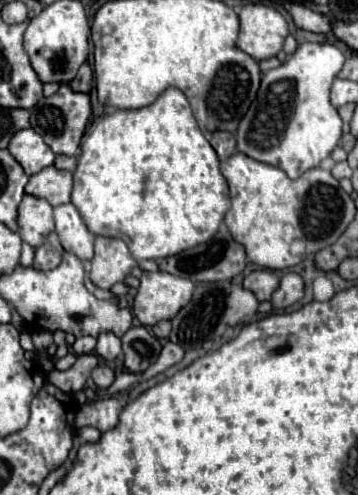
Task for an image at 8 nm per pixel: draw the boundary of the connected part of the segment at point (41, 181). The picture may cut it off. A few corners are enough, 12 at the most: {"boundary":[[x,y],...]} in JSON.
{"boundary":[[56,167],[32,175],[26,193],[50,205],[70,203],[72,173]]}

